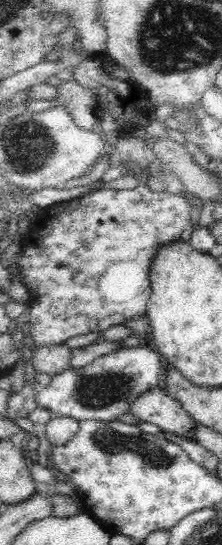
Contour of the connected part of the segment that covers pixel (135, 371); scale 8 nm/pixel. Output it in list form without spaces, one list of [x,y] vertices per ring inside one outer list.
[[[151,344],[135,348],[121,347],[96,358],[81,368],[68,367],[53,375],[49,385],[38,387],[35,392],[37,407],[48,409],[54,417],[72,418],[78,421],[116,420],[118,415],[128,413],[132,403],[142,393],[154,389],[162,373],[161,355]]]

